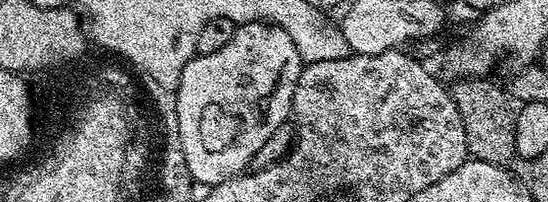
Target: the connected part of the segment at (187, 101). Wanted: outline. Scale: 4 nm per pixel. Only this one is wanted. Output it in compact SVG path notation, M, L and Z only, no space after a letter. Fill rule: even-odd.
M262 20L238 25L221 50L213 50L213 54L204 56L196 54L188 62L175 97L181 150L185 154L185 166L189 166L189 174L196 185L214 186L240 175L248 167L247 162L258 155L261 146L288 123L293 90L303 65L297 46L293 46L293 38L289 38L281 26Z

